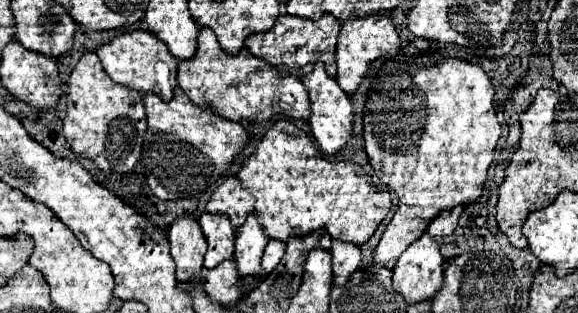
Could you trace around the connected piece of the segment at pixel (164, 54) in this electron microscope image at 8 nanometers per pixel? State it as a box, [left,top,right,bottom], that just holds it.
[96,31,178,101]

